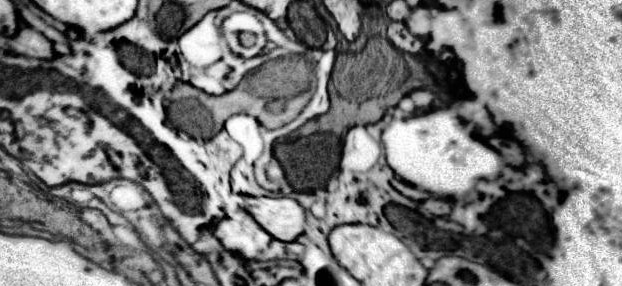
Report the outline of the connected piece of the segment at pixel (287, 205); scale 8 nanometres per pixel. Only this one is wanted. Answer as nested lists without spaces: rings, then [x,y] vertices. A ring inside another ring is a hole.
[[[237,195],[235,203],[247,213],[253,215],[253,219],[273,237],[285,243],[295,241],[299,235],[305,233],[305,209],[291,197],[249,197]]]

